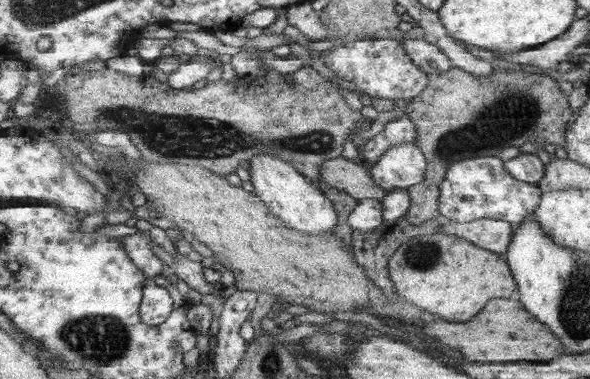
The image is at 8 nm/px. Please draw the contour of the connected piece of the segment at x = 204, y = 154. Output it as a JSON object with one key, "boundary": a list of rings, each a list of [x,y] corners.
{"boundary":[[[305,66],[293,76],[292,85],[281,82],[280,73],[272,72],[267,86],[247,86],[241,77],[229,82],[219,81],[201,84],[191,92],[171,88],[167,82],[158,82],[150,76],[125,76],[123,72],[105,67],[101,71],[83,71],[77,75],[67,74],[55,85],[66,101],[66,112],[77,127],[85,130],[121,129],[141,149],[144,160],[161,164],[183,164],[203,166],[217,175],[236,174],[243,161],[251,162],[260,155],[280,157],[289,162],[298,172],[315,180],[318,187],[334,202],[339,213],[339,224],[335,234],[343,239],[347,248],[353,251],[353,228],[348,223],[350,214],[360,204],[349,193],[339,190],[323,181],[321,166],[326,161],[343,157],[343,142],[352,137],[353,129],[365,121],[360,110],[353,110],[345,98],[315,68]]]}

